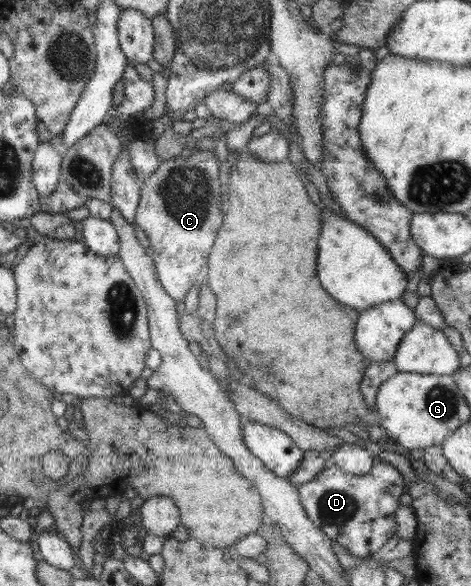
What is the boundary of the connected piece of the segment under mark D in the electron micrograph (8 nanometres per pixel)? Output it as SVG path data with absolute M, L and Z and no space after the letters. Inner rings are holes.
M387 457L384 460L375 460L369 474L363 475L344 473L337 465L330 463L311 482L299 486L298 493L307 516L319 530L324 531L341 547L344 546L353 556L368 558L370 554L379 552L396 535L395 511L399 508L399 497L405 491L405 483L404 476L395 467L394 459Z

